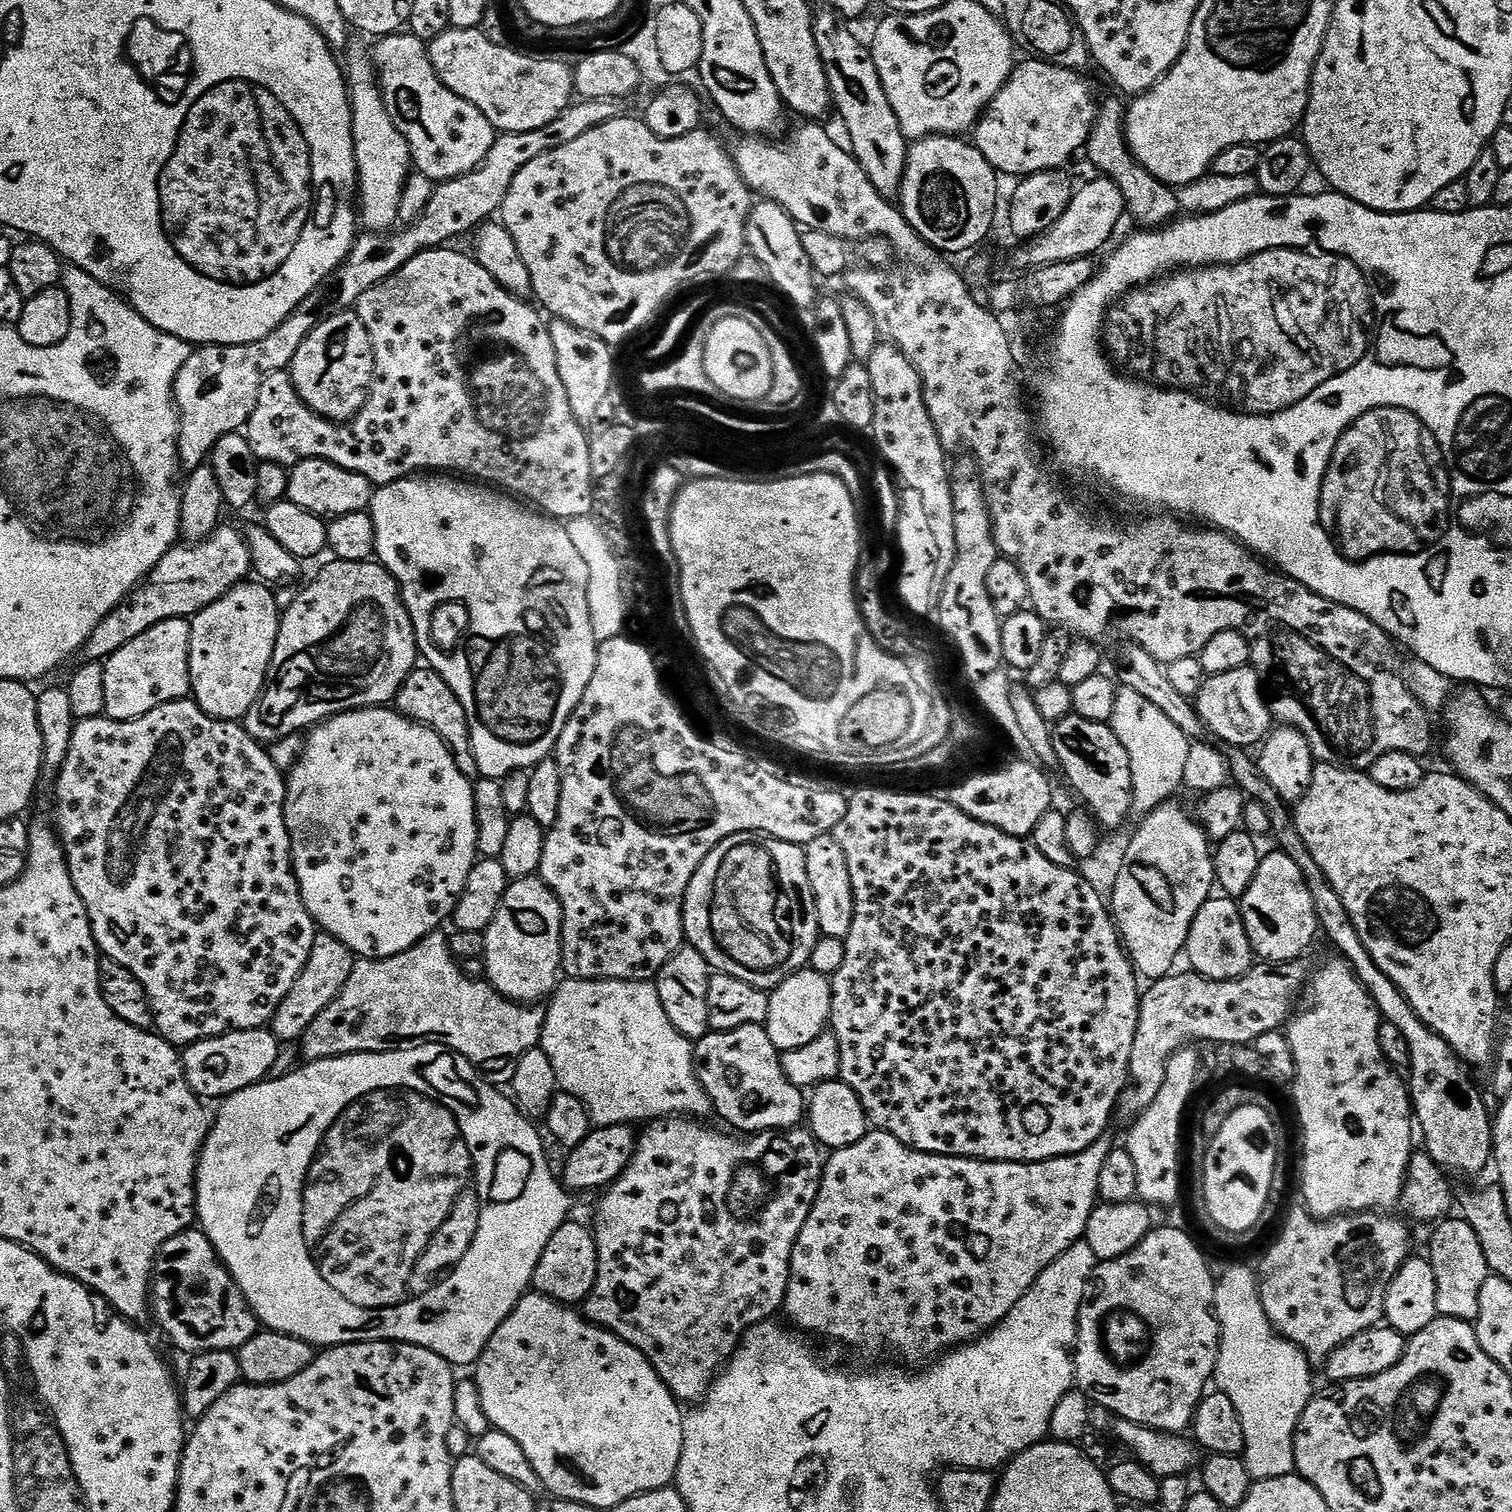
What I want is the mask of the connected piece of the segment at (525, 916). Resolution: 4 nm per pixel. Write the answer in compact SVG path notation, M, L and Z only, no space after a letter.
M539 875L527 876L509 883L506 894L498 906L498 914L494 914L494 922L484 932L484 955L482 965L488 973L486 979L496 991L502 993L507 1000L515 1000L517 1004L536 1006L547 1001L556 991L562 976L562 906L558 898L548 889Z

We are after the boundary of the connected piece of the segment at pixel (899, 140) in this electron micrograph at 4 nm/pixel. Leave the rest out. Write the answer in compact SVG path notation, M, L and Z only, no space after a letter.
M831 10L815 13L812 29L814 42L818 42L818 54L826 70L828 85L832 91L835 111L840 111L840 120L848 131L847 147L852 156L866 170L866 178L884 200L895 201L903 186L910 142L898 126L898 118L886 98L882 78L878 78L878 66L874 66L869 45L864 44L847 28L845 17Z

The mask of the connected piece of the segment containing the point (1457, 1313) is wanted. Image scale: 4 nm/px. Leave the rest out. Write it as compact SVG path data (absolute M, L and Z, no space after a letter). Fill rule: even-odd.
M1445 1218L1431 1229L1432 1232L1432 1269L1434 1282L1438 1286L1436 1311L1441 1316L1455 1320L1474 1322L1478 1318L1478 1298L1482 1286L1489 1278L1486 1254L1482 1254L1482 1245L1478 1243L1478 1234L1463 1218Z

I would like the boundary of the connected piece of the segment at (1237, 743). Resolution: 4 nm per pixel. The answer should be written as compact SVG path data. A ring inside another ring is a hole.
M1251 666L1207 677L1194 697L1194 705L1207 731L1234 748L1248 750L1251 744L1259 745L1274 727L1265 689Z

